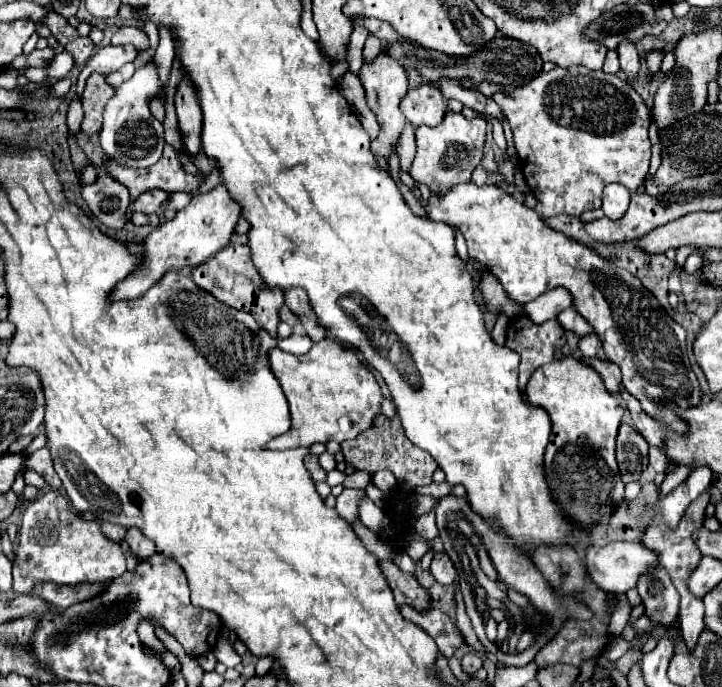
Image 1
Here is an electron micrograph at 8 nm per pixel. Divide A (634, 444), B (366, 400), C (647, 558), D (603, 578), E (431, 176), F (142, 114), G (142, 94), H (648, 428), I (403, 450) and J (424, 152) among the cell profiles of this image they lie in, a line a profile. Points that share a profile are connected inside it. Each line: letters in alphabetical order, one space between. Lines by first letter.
A
B
C D
E J
F G
H
I

